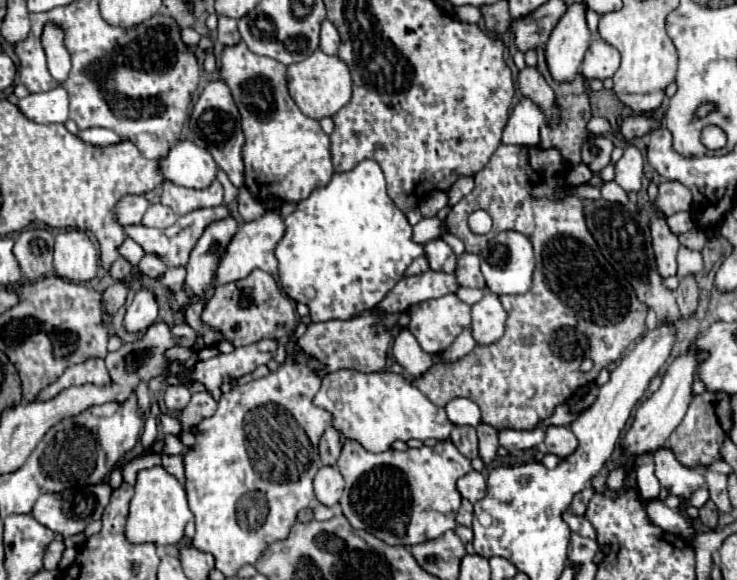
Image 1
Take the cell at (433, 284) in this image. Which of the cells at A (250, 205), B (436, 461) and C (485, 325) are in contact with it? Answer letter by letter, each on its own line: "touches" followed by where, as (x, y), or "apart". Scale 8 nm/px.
A: apart
B: apart
C: apart

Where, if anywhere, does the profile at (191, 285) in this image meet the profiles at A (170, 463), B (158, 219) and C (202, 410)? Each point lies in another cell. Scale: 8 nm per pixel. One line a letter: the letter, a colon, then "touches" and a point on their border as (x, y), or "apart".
A: apart
B: apart
C: apart

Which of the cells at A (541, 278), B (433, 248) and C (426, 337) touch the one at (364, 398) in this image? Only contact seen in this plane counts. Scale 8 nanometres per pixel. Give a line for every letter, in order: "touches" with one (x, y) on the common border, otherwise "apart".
A: touches (424, 394)
B: apart
C: apart

